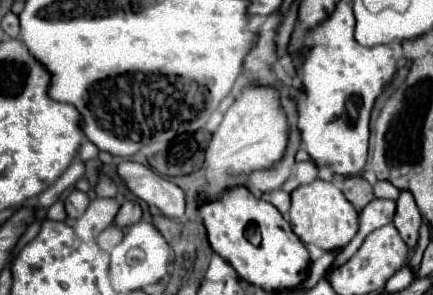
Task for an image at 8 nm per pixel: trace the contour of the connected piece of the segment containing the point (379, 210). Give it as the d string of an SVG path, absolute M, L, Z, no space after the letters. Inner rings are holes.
M372 199L372 201L364 207L364 211L362 211L362 215L360 215L358 233L356 233L354 239L338 253L338 257L334 259L334 265L346 263L346 261L358 251L358 247L362 245L362 241L366 239L366 235L368 235L370 231L392 223L394 209L396 209L396 203L390 201L390 199Z

